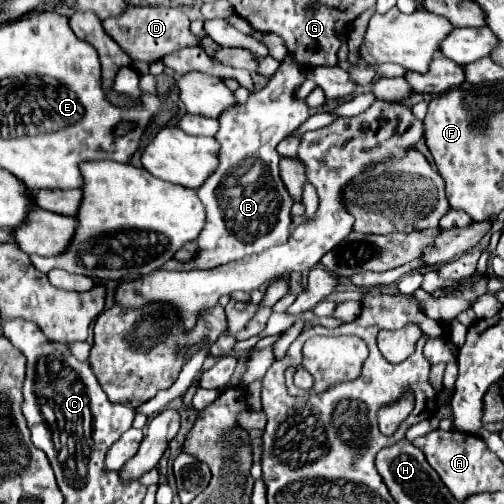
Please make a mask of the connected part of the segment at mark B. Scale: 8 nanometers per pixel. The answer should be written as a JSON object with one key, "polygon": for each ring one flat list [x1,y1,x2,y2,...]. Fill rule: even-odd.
{"polygon":[[286,56,268,84,254,92,244,106,232,106,220,114,220,128,214,136,220,144,218,166,198,188,198,198,206,206,206,226,196,240,198,250,192,260,178,262,172,258,160,270,216,268,288,240,292,198,278,174,276,146,310,116,306,100,296,98,296,88,304,80,306,68]]}

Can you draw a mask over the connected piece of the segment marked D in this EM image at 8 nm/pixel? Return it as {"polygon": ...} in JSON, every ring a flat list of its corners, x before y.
{"polygon":[[128,6,120,16,102,20,106,34,132,58,140,62,156,62,162,56,184,48,200,46,202,38,190,32,190,20,180,6]]}

